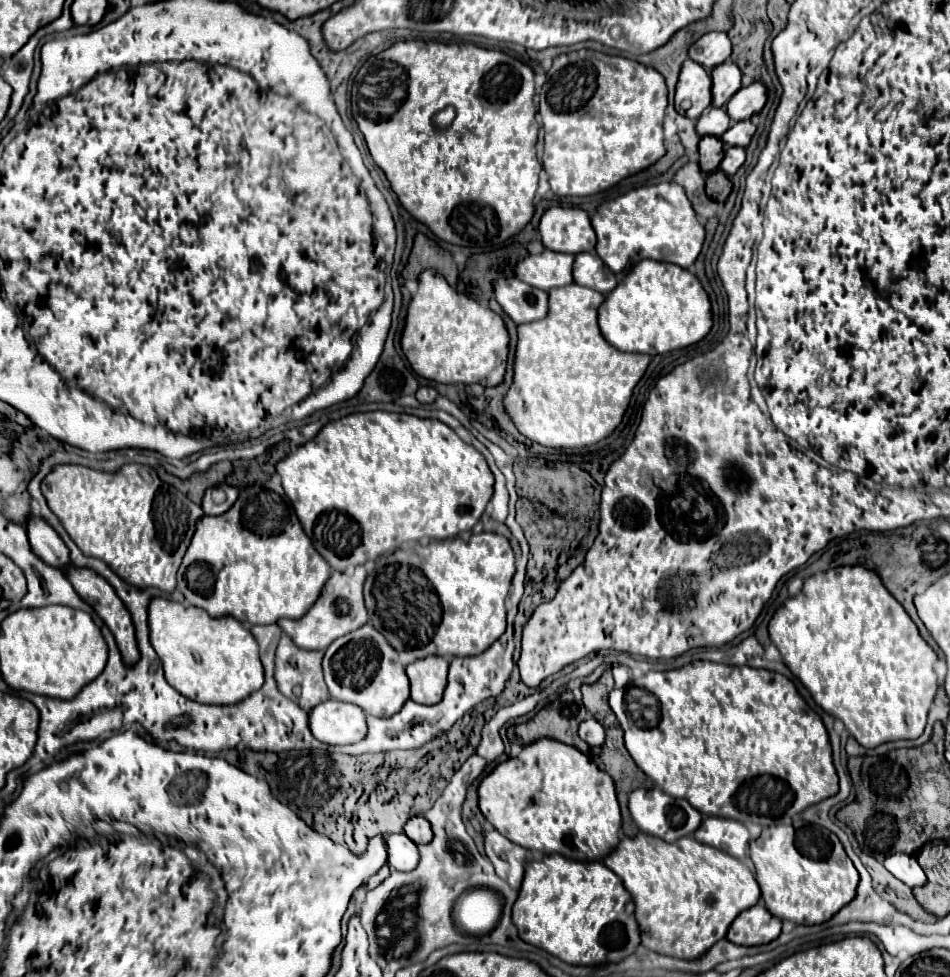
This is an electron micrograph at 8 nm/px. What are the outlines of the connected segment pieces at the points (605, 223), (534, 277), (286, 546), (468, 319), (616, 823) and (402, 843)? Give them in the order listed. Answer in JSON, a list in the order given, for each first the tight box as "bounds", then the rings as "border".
[{"bounds":[592,182,704,278],"border":[[[674,182],[634,188],[616,200],[600,204],[592,216],[592,226],[598,238],[596,254],[618,278],[644,258],[688,268],[696,262],[704,242],[704,228],[696,220],[684,188]]]},{"bounds":[514,250,572,290],"border":[[[544,250],[542,254],[528,256],[514,266],[516,278],[536,286],[540,290],[550,290],[556,286],[566,286],[572,280],[572,254],[558,254],[554,250]]]},{"bounds":[178,484,328,624],"border":[[[258,484],[242,488],[238,500],[226,514],[204,516],[198,522],[178,570],[178,590],[192,606],[206,610],[214,618],[230,614],[248,624],[274,624],[278,618],[300,618],[306,614],[312,602],[316,602],[328,574],[328,562],[314,550],[310,538],[304,534],[288,496]]]},{"bounds":[400,270,508,386],"border":[[[424,270],[418,278],[418,292],[408,304],[400,346],[416,374],[442,384],[478,382],[482,386],[496,386],[506,372],[508,332],[502,318],[452,290],[436,270]]]},{"bounds":[478,740,622,862],"border":[[[536,740],[524,746],[518,756],[512,756],[498,764],[480,782],[478,804],[484,818],[500,834],[506,834],[506,838],[514,838],[514,842],[528,850],[540,850],[544,854],[562,854],[570,860],[592,862],[606,858],[618,844],[622,816],[612,778],[602,772],[586,754],[558,740]]]},{"bounds":[386,834,418,872],"border":[[[388,834],[386,836],[386,852],[388,866],[392,870],[410,872],[418,866],[418,848],[406,834]]]}]

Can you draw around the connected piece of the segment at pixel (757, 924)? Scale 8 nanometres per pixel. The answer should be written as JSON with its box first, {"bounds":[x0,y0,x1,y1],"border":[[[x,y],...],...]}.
{"bounds":[726,906,782,946],"border":[[[752,906],[738,914],[738,918],[730,924],[726,940],[742,946],[758,946],[768,944],[778,938],[782,922],[768,914],[762,906]]]}

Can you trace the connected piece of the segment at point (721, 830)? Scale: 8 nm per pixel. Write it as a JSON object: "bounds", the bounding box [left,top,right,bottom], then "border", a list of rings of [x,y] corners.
{"bounds":[694,816,750,860],"border":[[[706,816],[702,820],[702,826],[694,832],[694,838],[706,846],[718,848],[738,860],[742,860],[748,854],[748,842],[750,834],[746,826],[732,818],[722,816]]]}

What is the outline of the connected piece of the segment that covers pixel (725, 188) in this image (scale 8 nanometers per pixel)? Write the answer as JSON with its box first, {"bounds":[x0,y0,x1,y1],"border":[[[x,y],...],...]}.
{"bounds":[706,170,732,202],"border":[[[716,170],[714,174],[708,174],[706,178],[706,194],[716,200],[716,202],[724,202],[728,198],[732,190],[732,182],[728,180],[728,176],[720,170]]]}

